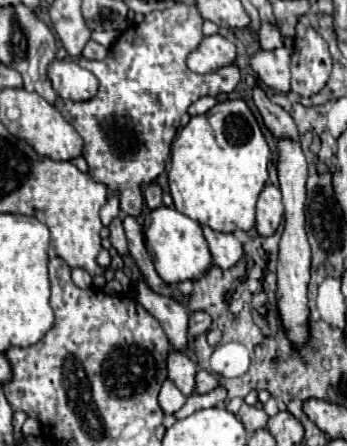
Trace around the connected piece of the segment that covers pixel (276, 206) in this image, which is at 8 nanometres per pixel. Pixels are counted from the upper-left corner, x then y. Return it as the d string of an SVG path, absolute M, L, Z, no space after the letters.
M267 185L257 201L257 233L261 237L271 237L283 221L283 203L281 191L273 185Z

